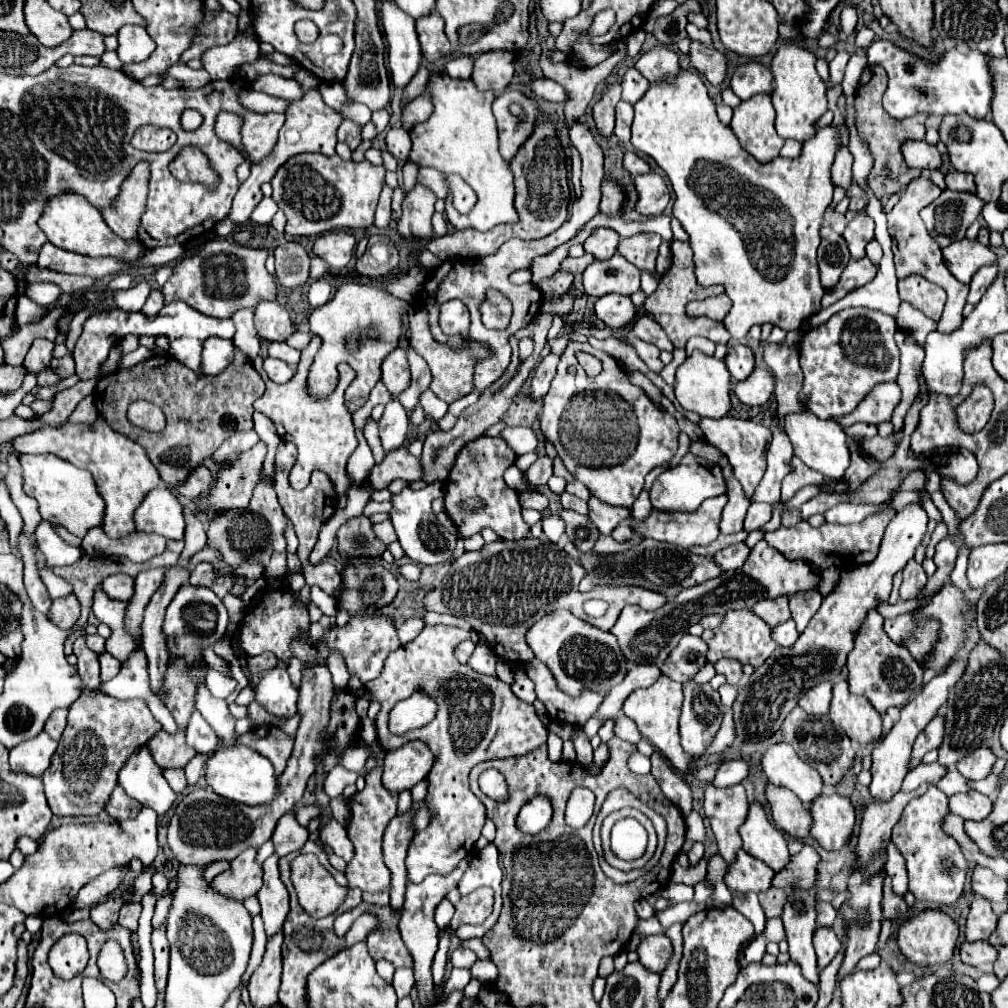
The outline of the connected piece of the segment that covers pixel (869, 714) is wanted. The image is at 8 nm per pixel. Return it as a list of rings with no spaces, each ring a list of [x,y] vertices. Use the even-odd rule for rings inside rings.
[[[847,680],[833,684],[829,716],[855,744],[871,744],[881,738],[881,716],[867,698],[849,690]]]

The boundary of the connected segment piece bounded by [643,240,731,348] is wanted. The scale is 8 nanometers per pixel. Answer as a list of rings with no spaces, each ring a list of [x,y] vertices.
[[[673,240],[673,242],[671,242],[671,254],[673,254],[671,266],[669,266],[669,270],[663,274],[663,278],[661,278],[657,290],[645,300],[645,304],[643,304],[645,310],[653,314],[653,318],[661,324],[661,328],[665,330],[665,334],[669,336],[669,340],[671,340],[675,346],[679,346],[679,348],[683,348],[685,342],[687,342],[691,336],[703,336],[703,338],[709,338],[709,340],[713,340],[713,342],[717,342],[717,344],[727,344],[731,336],[727,334],[727,330],[725,330],[722,322],[716,322],[707,317],[691,318],[691,316],[685,312],[685,306],[687,306],[689,302],[705,300],[705,298],[709,298],[710,296],[723,294],[723,286],[713,285],[705,288],[705,286],[701,286],[701,284],[697,282],[697,278],[695,278],[695,264],[693,264],[693,252],[691,252],[691,248],[689,248],[687,242],[677,242],[677,240]]]

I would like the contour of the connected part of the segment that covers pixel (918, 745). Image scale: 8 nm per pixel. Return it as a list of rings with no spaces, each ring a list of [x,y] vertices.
[[[937,714],[927,728],[923,730],[923,734],[919,734],[919,738],[915,740],[915,758],[911,760],[911,768],[917,766],[921,762],[921,758],[929,752],[929,750],[937,750],[943,742],[943,732],[945,732],[945,718],[941,714]]]

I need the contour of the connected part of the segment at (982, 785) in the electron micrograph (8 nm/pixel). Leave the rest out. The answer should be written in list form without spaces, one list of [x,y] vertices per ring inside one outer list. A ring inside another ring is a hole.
[[[991,774],[991,776],[987,776],[987,778],[981,780],[981,782],[971,782],[971,788],[973,788],[973,790],[979,790],[979,792],[983,792],[983,794],[987,794],[987,796],[995,794],[995,792],[999,790],[999,786],[1001,786],[1001,782],[999,782],[999,776],[997,776],[997,774]]]

